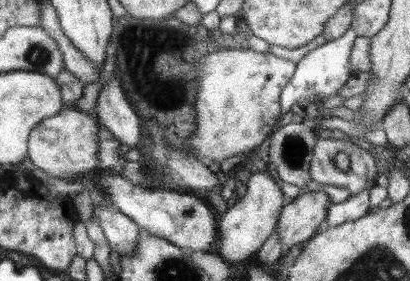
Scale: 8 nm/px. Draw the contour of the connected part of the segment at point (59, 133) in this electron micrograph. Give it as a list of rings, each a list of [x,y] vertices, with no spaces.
[[[64,106],[56,115],[40,121],[29,134],[28,158],[48,176],[66,182],[84,180],[98,165],[98,123],[92,115]]]

